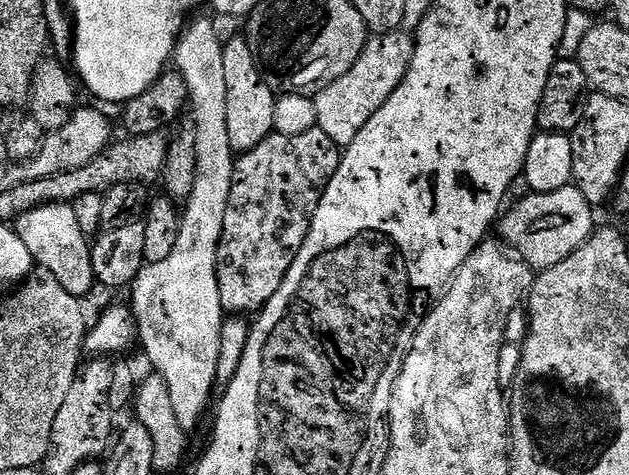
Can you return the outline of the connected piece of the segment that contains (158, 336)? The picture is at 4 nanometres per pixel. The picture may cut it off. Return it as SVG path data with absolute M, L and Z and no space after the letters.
M198 19L189 24L178 38L172 63L182 72L190 89L189 106L194 107L192 125L197 128L196 185L189 199L185 202L182 216L180 237L176 240L176 249L164 261L146 263L132 284L134 303L132 314L136 324L136 333L140 343L146 346L146 355L154 362L153 370L161 375L172 393L172 405L183 420L198 419L210 407L210 394L218 383L220 365L220 343L224 312L220 301L218 284L218 246L224 233L224 221L228 213L228 201L232 193L234 164L236 153L228 133L228 76L224 73L224 39L218 36L214 23L210 19Z

